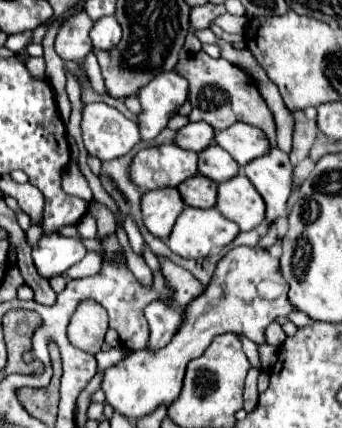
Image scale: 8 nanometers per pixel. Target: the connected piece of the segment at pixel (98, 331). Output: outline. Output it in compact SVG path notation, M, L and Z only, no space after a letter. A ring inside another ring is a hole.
M84 299L80 301L78 309L74 311L70 325L68 325L68 337L70 341L88 353L98 353L102 343L104 343L104 335L108 329L108 313L106 309L96 303L94 299Z

